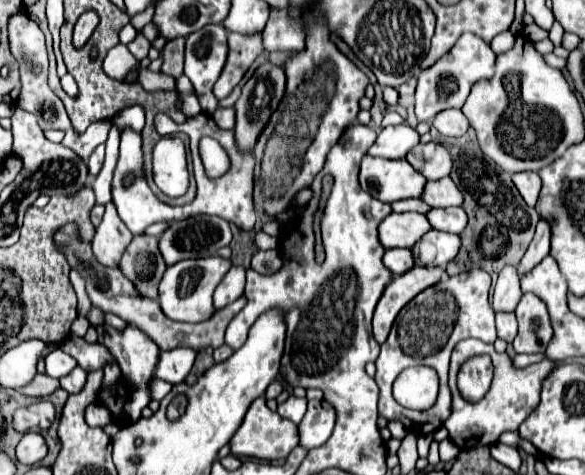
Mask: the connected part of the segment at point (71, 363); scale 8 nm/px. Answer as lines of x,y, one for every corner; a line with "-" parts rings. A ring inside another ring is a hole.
56,347
56,349
46,357
46,375
60,379
60,377
68,375
76,365
78,365
78,363
76,363
74,357
66,355
60,347

